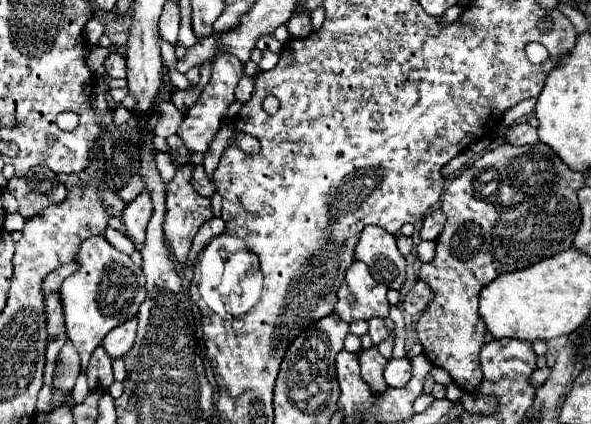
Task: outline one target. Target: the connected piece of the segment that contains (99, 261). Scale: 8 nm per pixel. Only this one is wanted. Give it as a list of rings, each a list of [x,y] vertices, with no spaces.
[[[102,235],[84,241],[76,261],[80,263],[80,271],[62,283],[60,293],[66,315],[66,333],[80,353],[82,371],[86,371],[90,355],[102,343],[102,339],[114,327],[136,317],[138,307],[146,297],[146,279],[142,267],[134,265],[128,255],[114,249]]]

